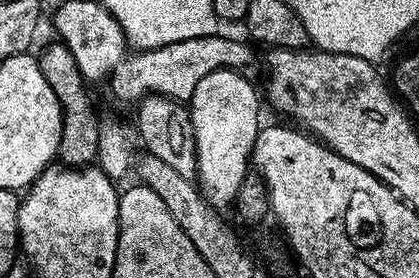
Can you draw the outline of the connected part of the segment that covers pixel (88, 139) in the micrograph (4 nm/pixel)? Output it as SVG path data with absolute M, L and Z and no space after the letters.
M54 40L54 43L48 45L41 53L39 52L37 60L40 64L40 72L44 75L44 80L51 85L52 92L61 102L62 126L60 144L58 145L59 161L65 166L75 168L93 165L97 161L99 152L101 121L96 116L88 92L89 85L80 72L76 58L60 40Z

